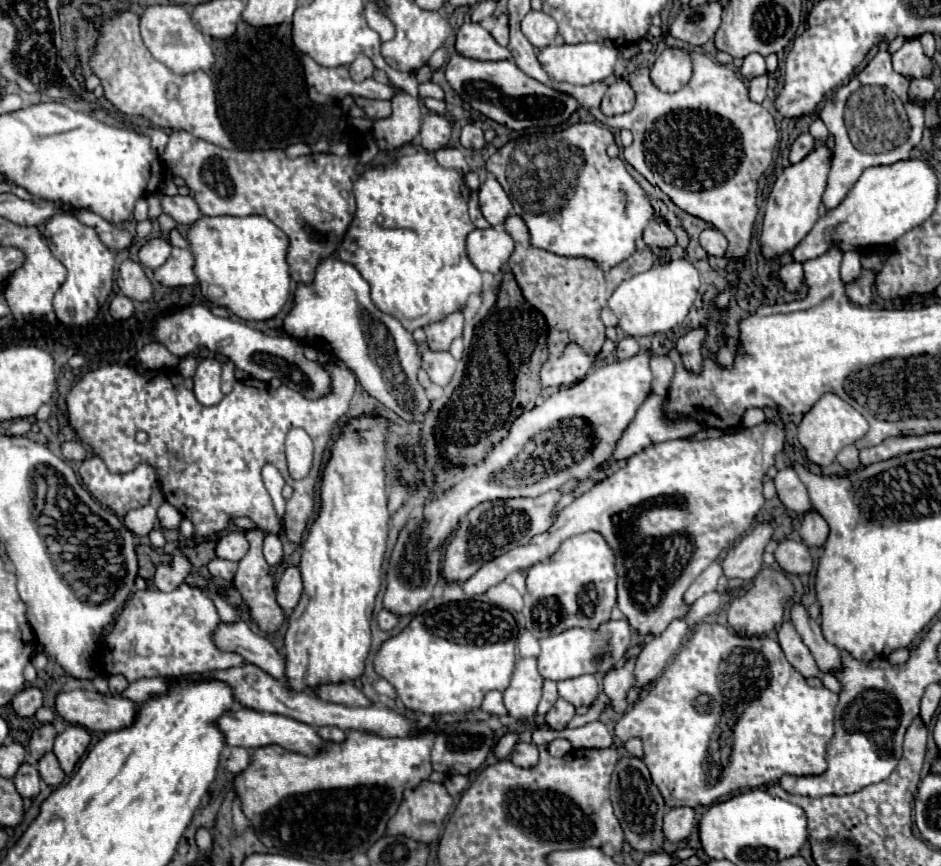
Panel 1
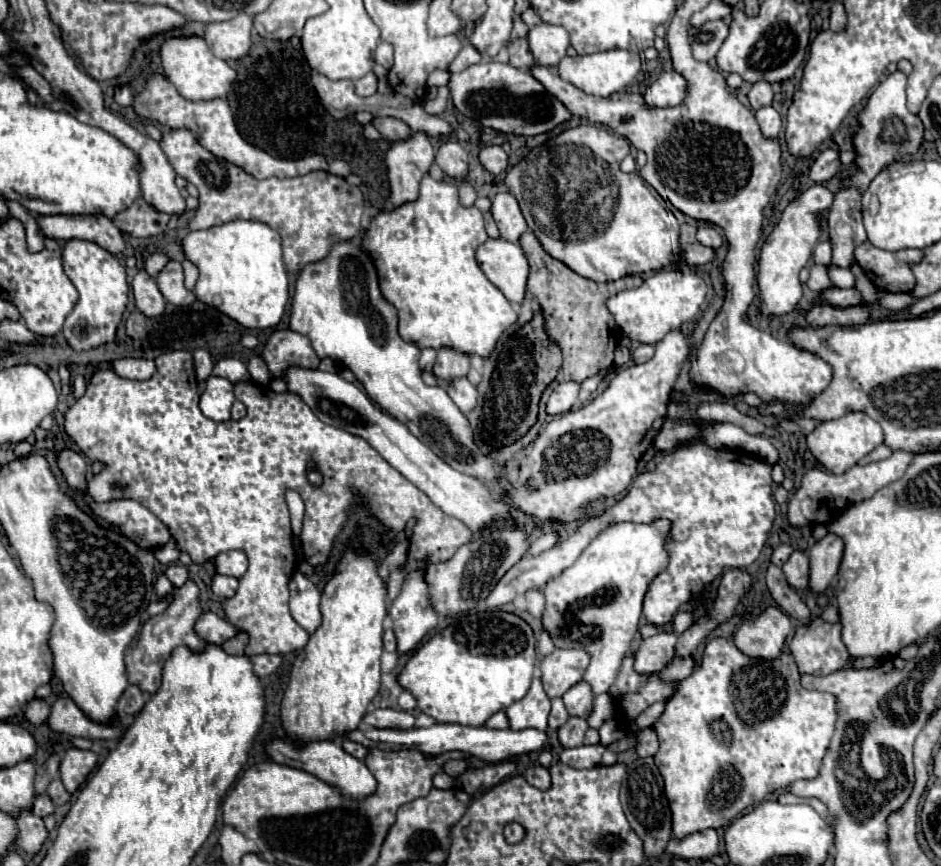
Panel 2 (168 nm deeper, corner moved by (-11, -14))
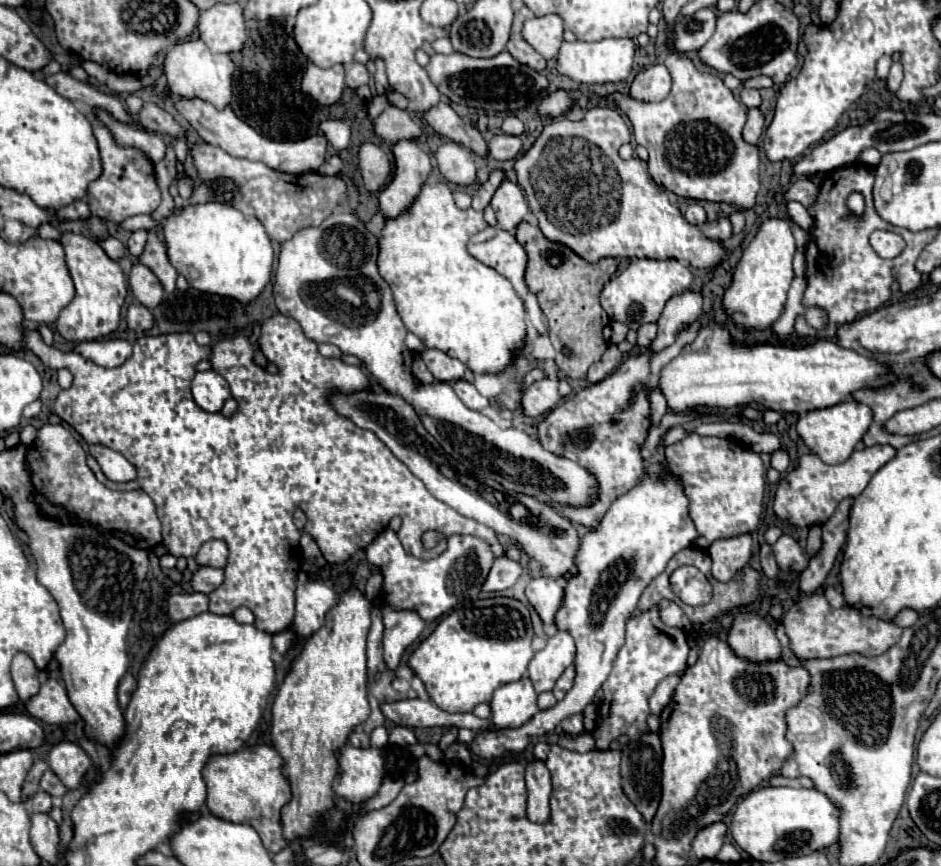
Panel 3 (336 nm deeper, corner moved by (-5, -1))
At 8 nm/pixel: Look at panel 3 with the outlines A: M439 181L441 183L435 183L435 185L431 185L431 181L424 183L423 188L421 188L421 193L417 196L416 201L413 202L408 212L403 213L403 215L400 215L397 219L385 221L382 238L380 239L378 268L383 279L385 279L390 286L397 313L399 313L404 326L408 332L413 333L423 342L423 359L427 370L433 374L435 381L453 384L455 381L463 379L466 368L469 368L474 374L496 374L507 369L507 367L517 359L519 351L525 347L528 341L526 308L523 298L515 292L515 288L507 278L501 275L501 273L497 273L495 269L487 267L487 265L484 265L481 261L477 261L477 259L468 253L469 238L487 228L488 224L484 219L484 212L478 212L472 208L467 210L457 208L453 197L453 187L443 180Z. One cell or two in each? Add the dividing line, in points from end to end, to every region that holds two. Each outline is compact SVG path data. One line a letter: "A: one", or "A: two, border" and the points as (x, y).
A: two, border (424, 350), (426, 348), (438, 348), (451, 357), (457, 358), (466, 367)

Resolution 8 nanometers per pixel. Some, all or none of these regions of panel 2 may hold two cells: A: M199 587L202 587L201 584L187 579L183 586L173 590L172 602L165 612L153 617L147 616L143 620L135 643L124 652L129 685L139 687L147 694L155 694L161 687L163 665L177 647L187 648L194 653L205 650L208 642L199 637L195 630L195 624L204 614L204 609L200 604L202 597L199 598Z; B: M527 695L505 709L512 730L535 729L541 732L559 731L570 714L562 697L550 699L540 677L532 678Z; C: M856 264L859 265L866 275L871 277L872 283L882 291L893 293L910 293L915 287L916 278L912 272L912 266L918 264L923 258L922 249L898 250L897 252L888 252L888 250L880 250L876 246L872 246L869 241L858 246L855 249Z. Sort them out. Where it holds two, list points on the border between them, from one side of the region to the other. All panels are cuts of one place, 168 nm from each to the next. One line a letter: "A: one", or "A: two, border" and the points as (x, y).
A: one
B: two, border (551, 699), (547, 716), (548, 730)
C: one

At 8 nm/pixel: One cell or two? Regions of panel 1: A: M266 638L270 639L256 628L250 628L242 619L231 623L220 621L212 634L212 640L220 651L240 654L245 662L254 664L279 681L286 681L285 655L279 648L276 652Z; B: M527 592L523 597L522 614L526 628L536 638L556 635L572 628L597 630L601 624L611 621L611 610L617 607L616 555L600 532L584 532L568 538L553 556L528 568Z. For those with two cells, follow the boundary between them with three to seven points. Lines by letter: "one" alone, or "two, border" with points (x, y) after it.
A: one
B: one

